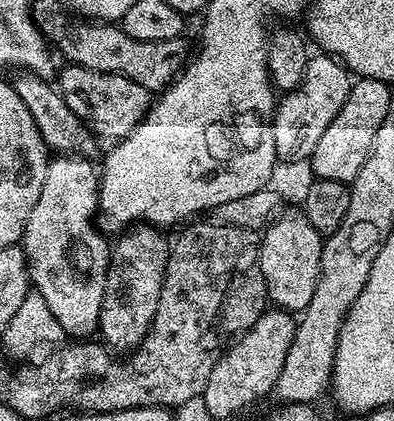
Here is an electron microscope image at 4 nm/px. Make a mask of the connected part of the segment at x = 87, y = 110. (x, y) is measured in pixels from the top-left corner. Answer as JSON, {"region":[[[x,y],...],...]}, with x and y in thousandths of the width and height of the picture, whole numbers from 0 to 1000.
{"region":[[[165,154],[150,178],[152,169],[140,204],[170,245],[170,259],[208,283],[239,323],[259,321],[266,330],[287,330],[277,335],[320,330],[378,266],[383,219],[322,183],[193,154]]]}

